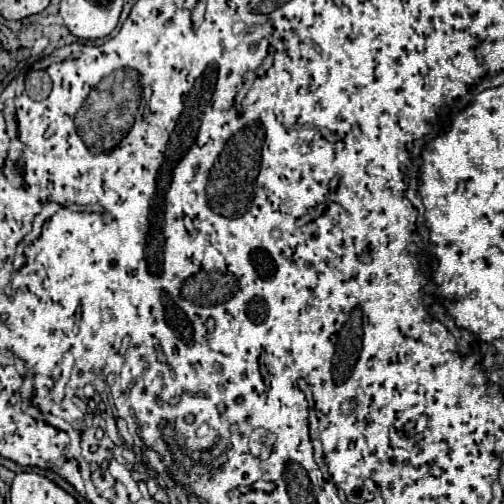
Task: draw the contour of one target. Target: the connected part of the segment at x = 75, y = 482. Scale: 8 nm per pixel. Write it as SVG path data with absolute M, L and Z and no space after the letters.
M67 460L61 470L58 471L58 474L71 483L78 493L85 494L85 486L79 473L77 461Z

